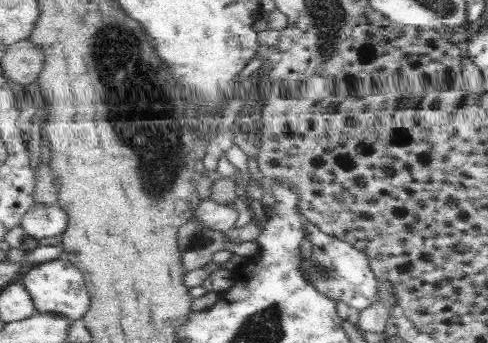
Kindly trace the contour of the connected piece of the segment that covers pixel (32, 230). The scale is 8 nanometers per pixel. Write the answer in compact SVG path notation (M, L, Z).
M34 204L22 216L21 226L37 240L56 237L66 231L68 216L59 204Z

